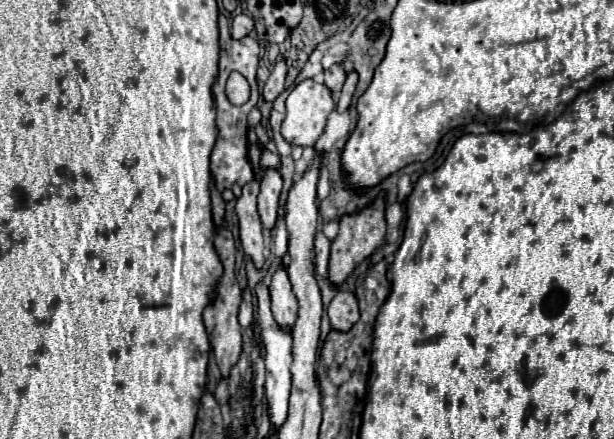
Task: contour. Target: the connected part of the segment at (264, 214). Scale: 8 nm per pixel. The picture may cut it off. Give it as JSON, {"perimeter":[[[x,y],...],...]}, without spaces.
{"perimeter":[[[260,171],[260,195],[258,195],[258,213],[266,231],[272,231],[278,219],[280,207],[280,191],[282,191],[282,177],[278,171]]]}

